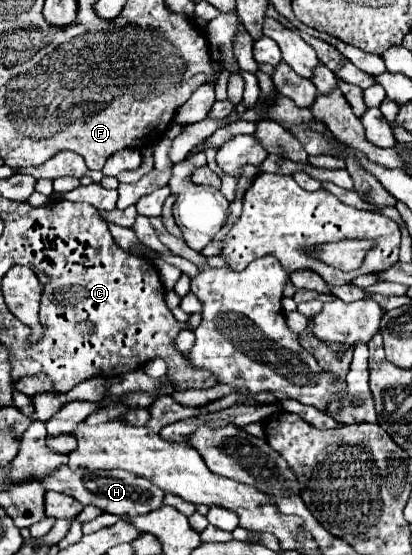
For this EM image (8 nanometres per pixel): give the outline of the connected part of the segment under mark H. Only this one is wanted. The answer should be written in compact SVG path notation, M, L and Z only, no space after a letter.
M68 467L58 469L50 477L42 479L40 485L44 489L60 491L66 493L74 499L78 499L82 505L94 505L102 509L104 513L112 515L126 515L126 517L136 517L136 515L146 515L150 511L160 509L164 503L164 491L156 487L152 481L146 481L144 477L138 477L134 473L122 471L122 469L112 469L112 471L90 471L90 469L76 469L74 473Z

